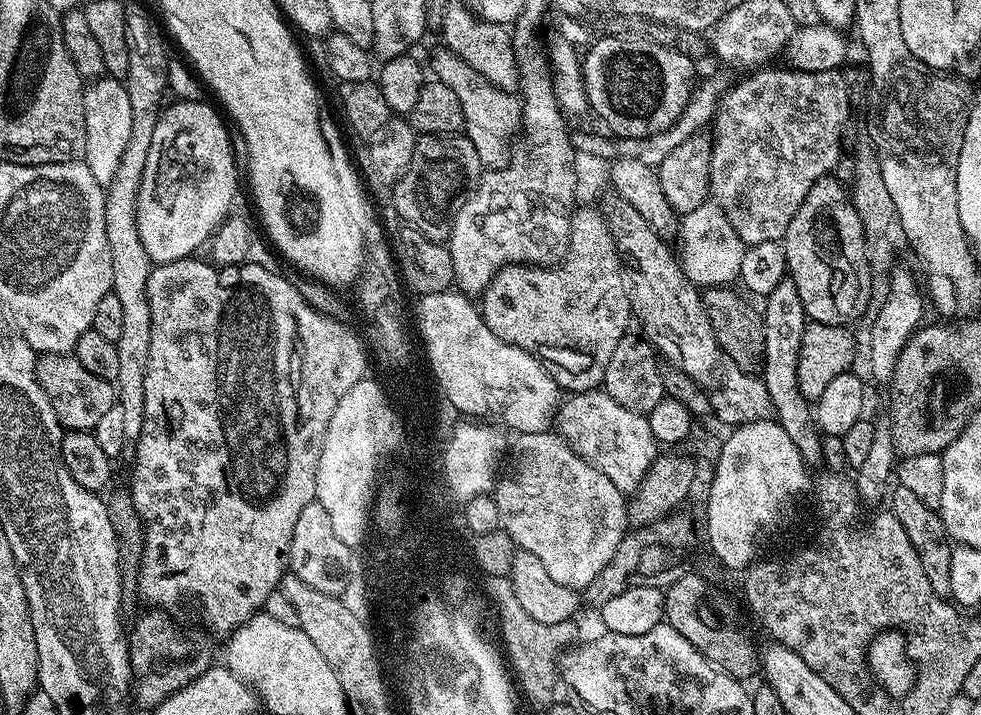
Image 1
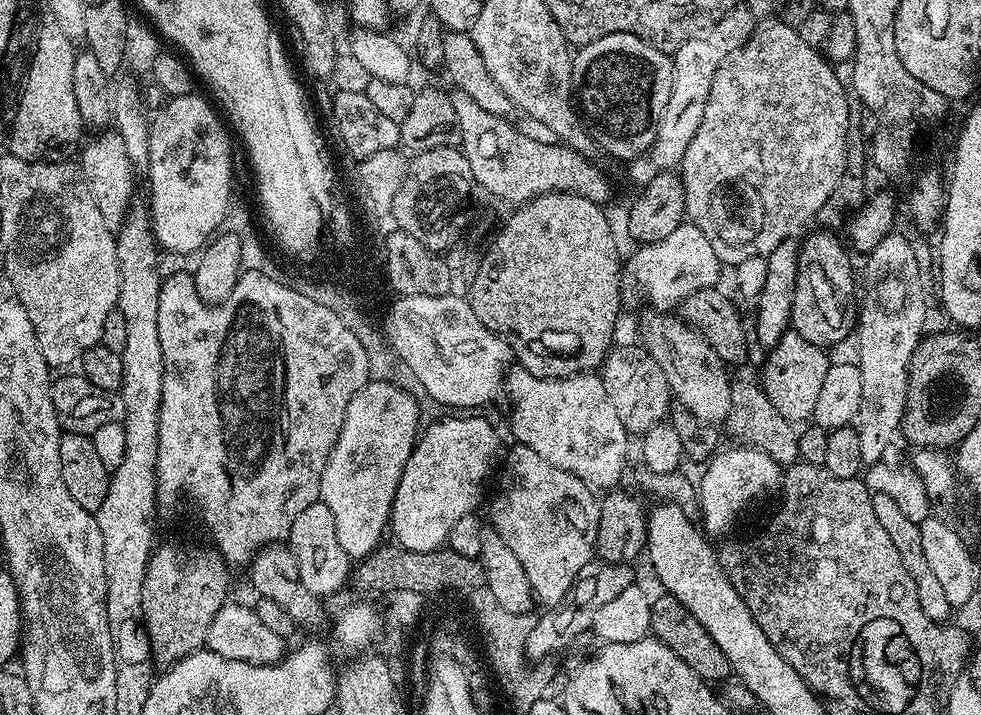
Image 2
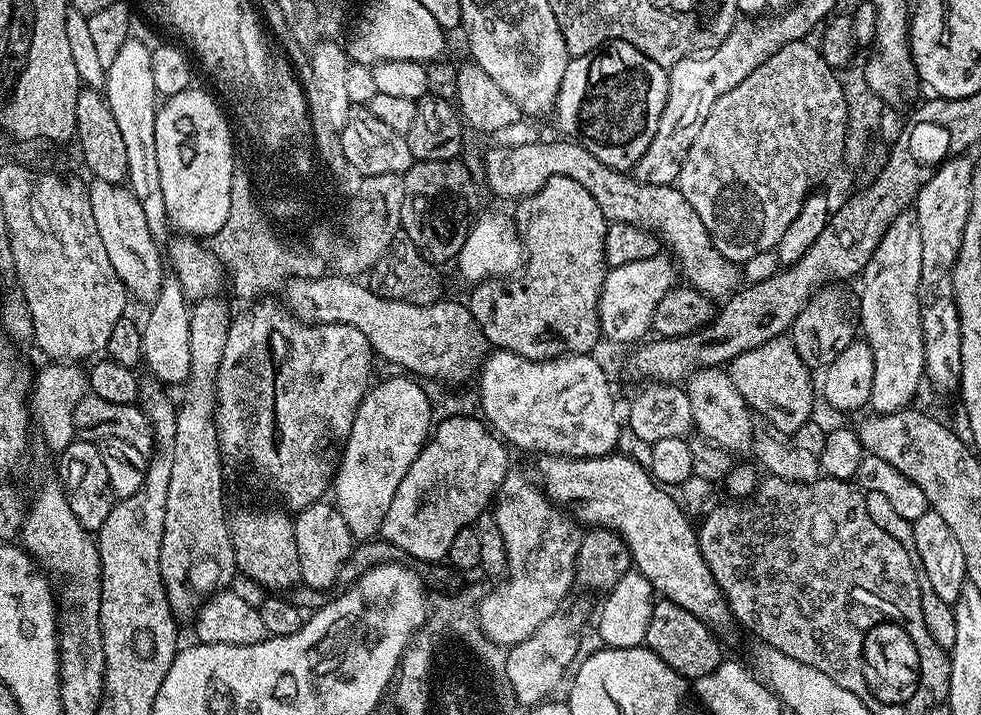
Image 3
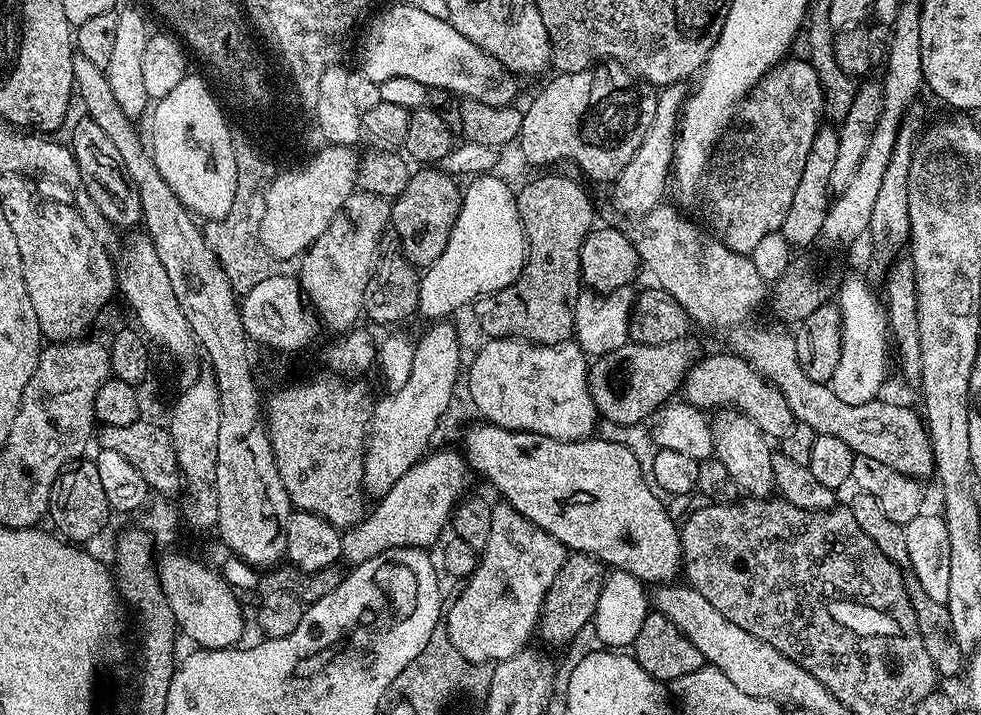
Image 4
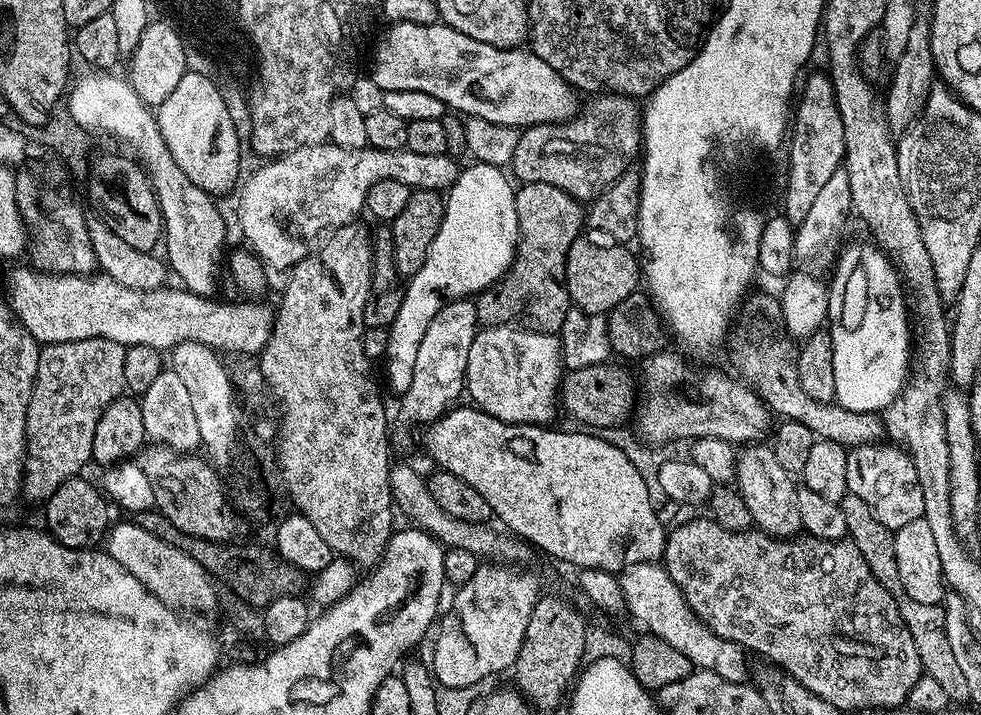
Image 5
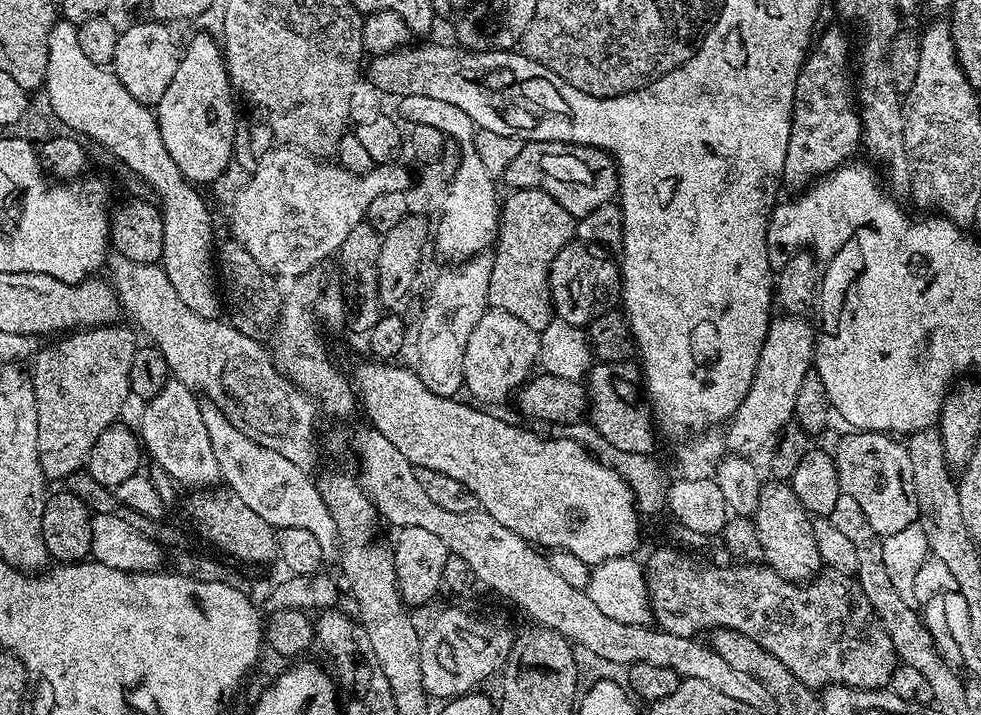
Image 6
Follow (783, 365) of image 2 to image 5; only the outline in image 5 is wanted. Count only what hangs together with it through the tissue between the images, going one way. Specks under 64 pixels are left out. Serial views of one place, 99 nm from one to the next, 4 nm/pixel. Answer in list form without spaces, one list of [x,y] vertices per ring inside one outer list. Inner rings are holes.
[[[670,350],[641,359],[638,366],[638,407],[634,421],[641,441],[662,445],[678,440],[718,438],[733,446],[744,446],[749,442],[763,441],[769,435],[768,405],[735,375],[704,372],[695,376],[691,366],[684,364],[683,358]]]

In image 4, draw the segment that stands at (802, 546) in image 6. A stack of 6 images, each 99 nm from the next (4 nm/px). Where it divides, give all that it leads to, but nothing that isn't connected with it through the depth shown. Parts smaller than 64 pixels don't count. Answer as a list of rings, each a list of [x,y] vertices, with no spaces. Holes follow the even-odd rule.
[[[723,407],[711,417],[712,451],[718,462],[726,466],[726,471],[737,484],[741,493],[752,498],[768,498],[773,495],[776,482],[774,480],[774,448],[769,437],[746,414],[734,408]]]

